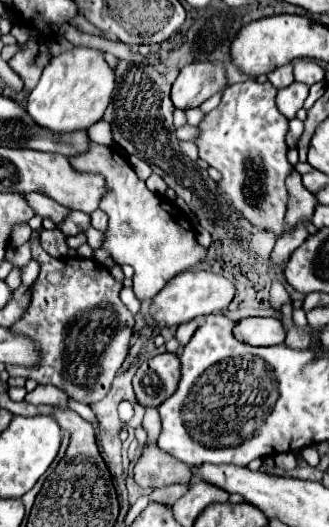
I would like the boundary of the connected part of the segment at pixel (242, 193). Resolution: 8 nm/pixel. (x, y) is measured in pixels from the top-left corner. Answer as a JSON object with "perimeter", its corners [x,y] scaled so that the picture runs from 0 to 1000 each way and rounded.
{"perimeter":[[[754,150],[742,157],[699,161],[681,180],[669,199],[626,218],[626,226],[608,233],[608,260],[596,264],[596,275],[608,283],[608,302],[632,306],[644,317],[657,317],[681,340],[663,347],[669,359],[681,359],[705,374],[705,389],[736,404],[748,416],[760,416],[778,431],[790,435],[827,435],[839,446],[857,446],[863,438],[881,435],[863,419],[869,389],[875,389],[875,362],[863,355],[869,336],[888,324],[888,313],[869,302],[869,252],[875,252],[875,226],[845,211],[839,195],[839,165],[821,161],[815,154],[784,157],[772,150]]]}

